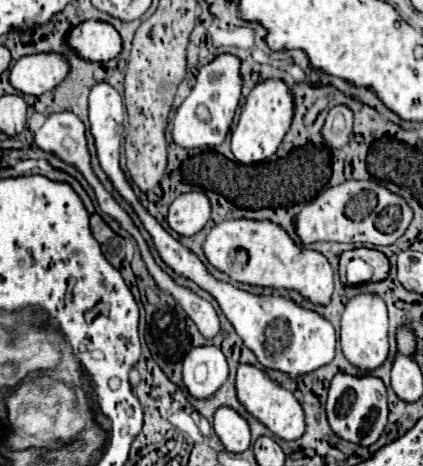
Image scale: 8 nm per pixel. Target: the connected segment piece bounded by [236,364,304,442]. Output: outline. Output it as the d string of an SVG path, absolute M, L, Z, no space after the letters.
M250 364L238 366L236 394L238 394L240 404L280 440L292 442L304 434L304 412L302 412L300 402L294 398L294 394L290 390L286 390L278 382L270 380L260 368L250 366Z

